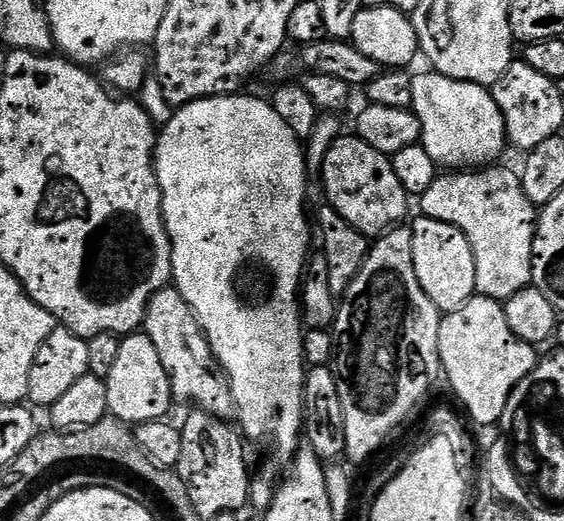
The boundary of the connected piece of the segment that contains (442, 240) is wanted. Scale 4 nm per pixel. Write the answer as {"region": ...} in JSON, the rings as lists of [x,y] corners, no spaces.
{"region":[[[415,216],[414,225],[409,226],[412,235],[412,263],[416,267],[416,279],[420,279],[420,287],[424,287],[424,295],[436,303],[438,312],[445,315],[464,307],[470,297],[476,293],[476,259],[472,255],[472,247],[468,239],[456,227],[444,223],[440,219]]]}

